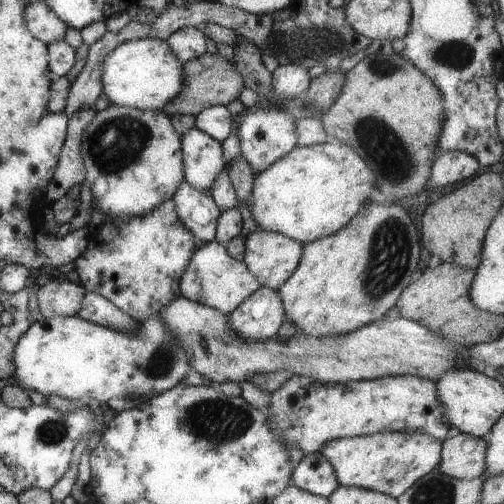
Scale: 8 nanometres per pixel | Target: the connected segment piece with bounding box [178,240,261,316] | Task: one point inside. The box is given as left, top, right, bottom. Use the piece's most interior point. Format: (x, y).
(213, 278)

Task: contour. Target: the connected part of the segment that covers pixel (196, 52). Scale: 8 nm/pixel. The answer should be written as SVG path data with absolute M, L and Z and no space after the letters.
M198 27L180 28L167 38L167 42L183 63L206 53L206 35Z

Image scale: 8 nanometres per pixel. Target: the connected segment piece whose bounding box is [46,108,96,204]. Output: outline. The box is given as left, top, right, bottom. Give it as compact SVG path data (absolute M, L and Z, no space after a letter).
M84 108L69 118L66 140L60 151L52 180L46 189L49 204L76 191L85 181L86 168L80 156L80 144L84 128L94 120L94 116L96 116L95 108Z

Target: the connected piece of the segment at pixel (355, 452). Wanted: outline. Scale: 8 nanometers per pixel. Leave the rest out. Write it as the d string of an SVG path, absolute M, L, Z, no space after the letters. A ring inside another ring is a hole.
M376 432L366 436L330 440L324 444L320 454L331 462L339 486L382 492L396 499L439 466L441 442L423 432Z

